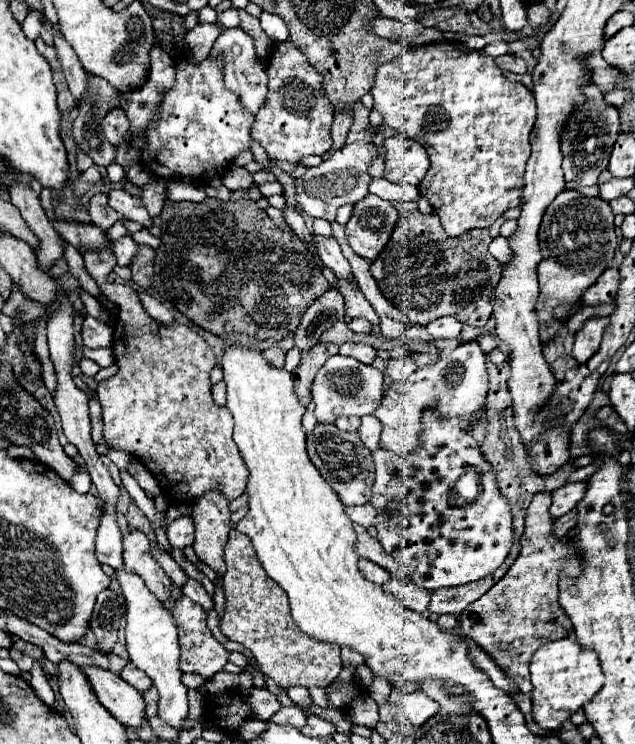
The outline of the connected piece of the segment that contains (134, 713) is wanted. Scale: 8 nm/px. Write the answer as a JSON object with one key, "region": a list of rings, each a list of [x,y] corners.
{"region":[[[82,666],[94,694],[100,704],[112,712],[124,726],[140,726],[144,722],[144,698],[142,694],[124,682],[120,676],[100,666]]]}

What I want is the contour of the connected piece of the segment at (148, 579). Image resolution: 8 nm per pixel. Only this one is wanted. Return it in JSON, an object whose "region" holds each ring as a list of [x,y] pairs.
{"region":[[[132,530],[128,536],[124,536],[122,542],[124,542],[124,568],[128,572],[138,574],[144,580],[146,588],[162,604],[166,604],[172,598],[172,582],[160,568],[160,564],[148,554],[150,540],[142,532]]]}

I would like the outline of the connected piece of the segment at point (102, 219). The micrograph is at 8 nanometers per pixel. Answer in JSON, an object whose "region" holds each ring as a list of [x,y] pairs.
{"region":[[[98,192],[96,196],[90,198],[90,204],[88,204],[88,212],[90,212],[90,218],[96,226],[108,230],[114,226],[116,220],[120,220],[120,214],[114,212],[110,206],[108,206],[108,194],[104,192]]]}

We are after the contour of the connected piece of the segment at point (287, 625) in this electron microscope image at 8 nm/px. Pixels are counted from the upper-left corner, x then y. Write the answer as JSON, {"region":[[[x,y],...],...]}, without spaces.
{"region":[[[234,536],[226,542],[226,566],[226,612],[220,622],[222,634],[246,646],[254,654],[260,670],[282,688],[330,686],[342,670],[338,646],[320,644],[294,624],[286,604],[286,592],[282,592],[266,572],[262,572],[248,536]]]}

